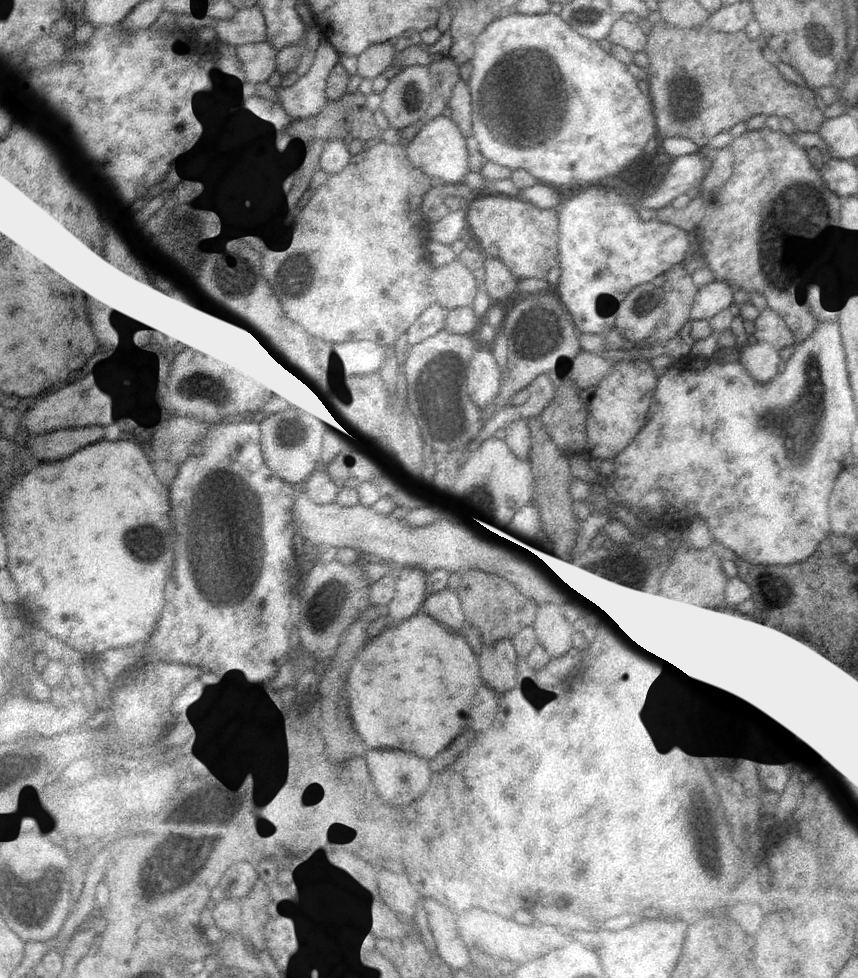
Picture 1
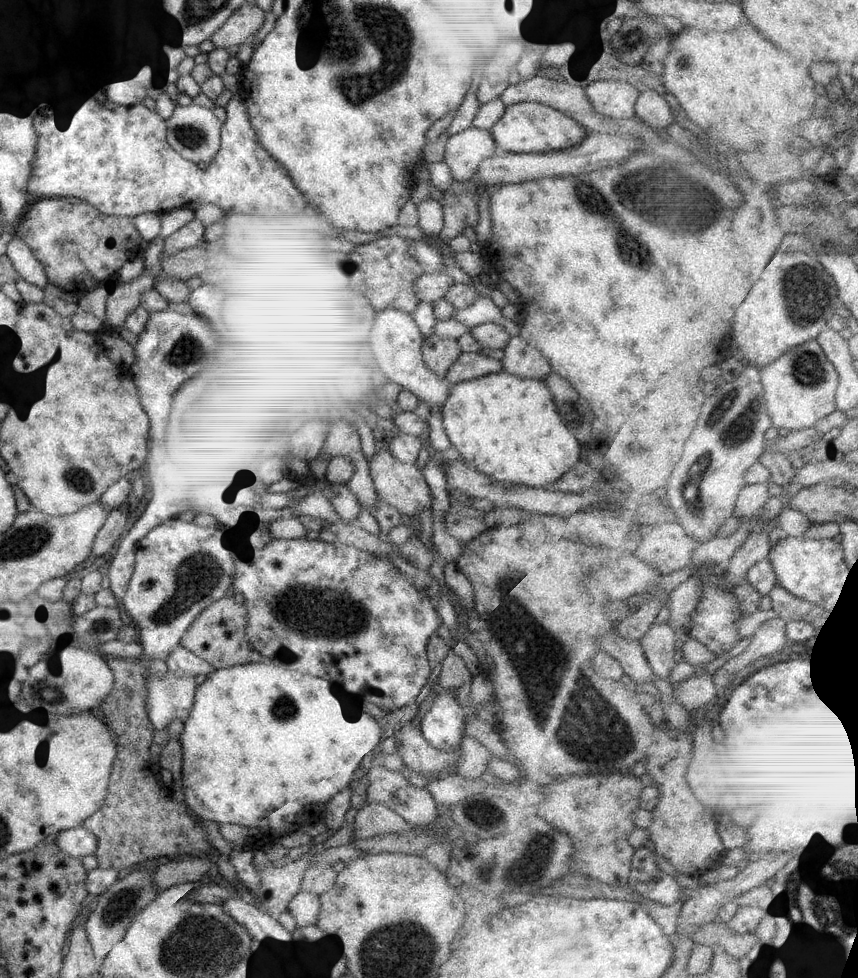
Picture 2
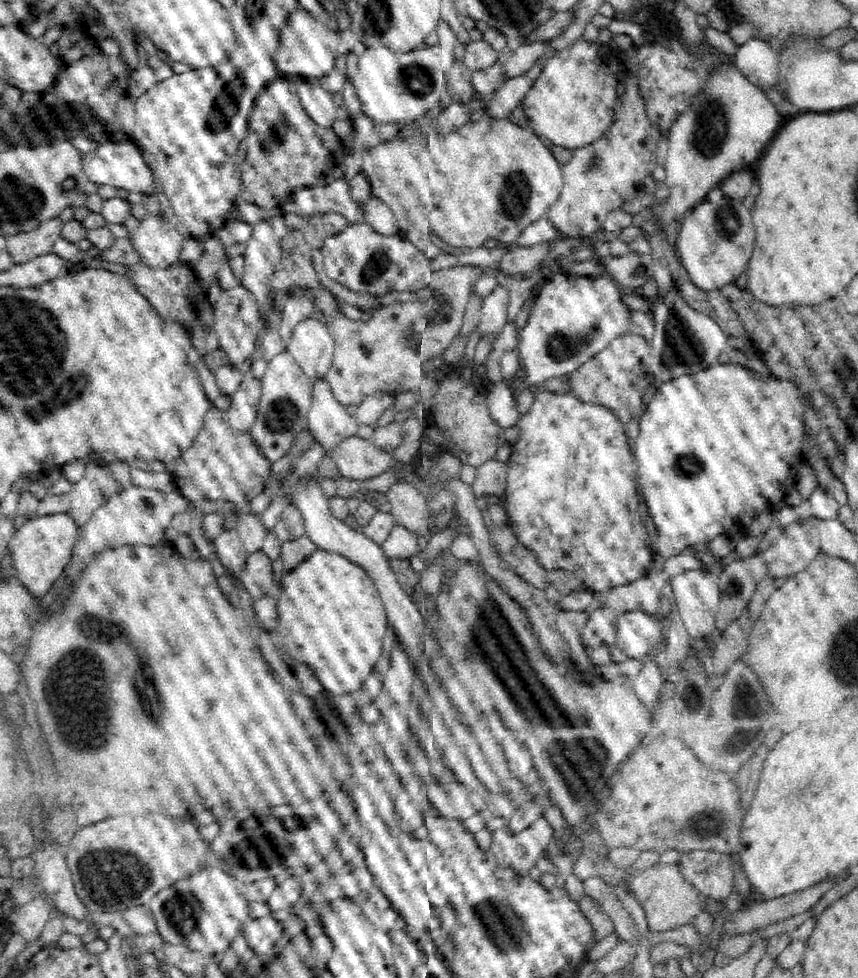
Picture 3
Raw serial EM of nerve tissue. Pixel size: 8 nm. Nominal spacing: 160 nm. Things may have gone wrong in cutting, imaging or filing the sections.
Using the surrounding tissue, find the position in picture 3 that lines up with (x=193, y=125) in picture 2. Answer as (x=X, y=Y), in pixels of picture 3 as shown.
(x=143, y=229)

